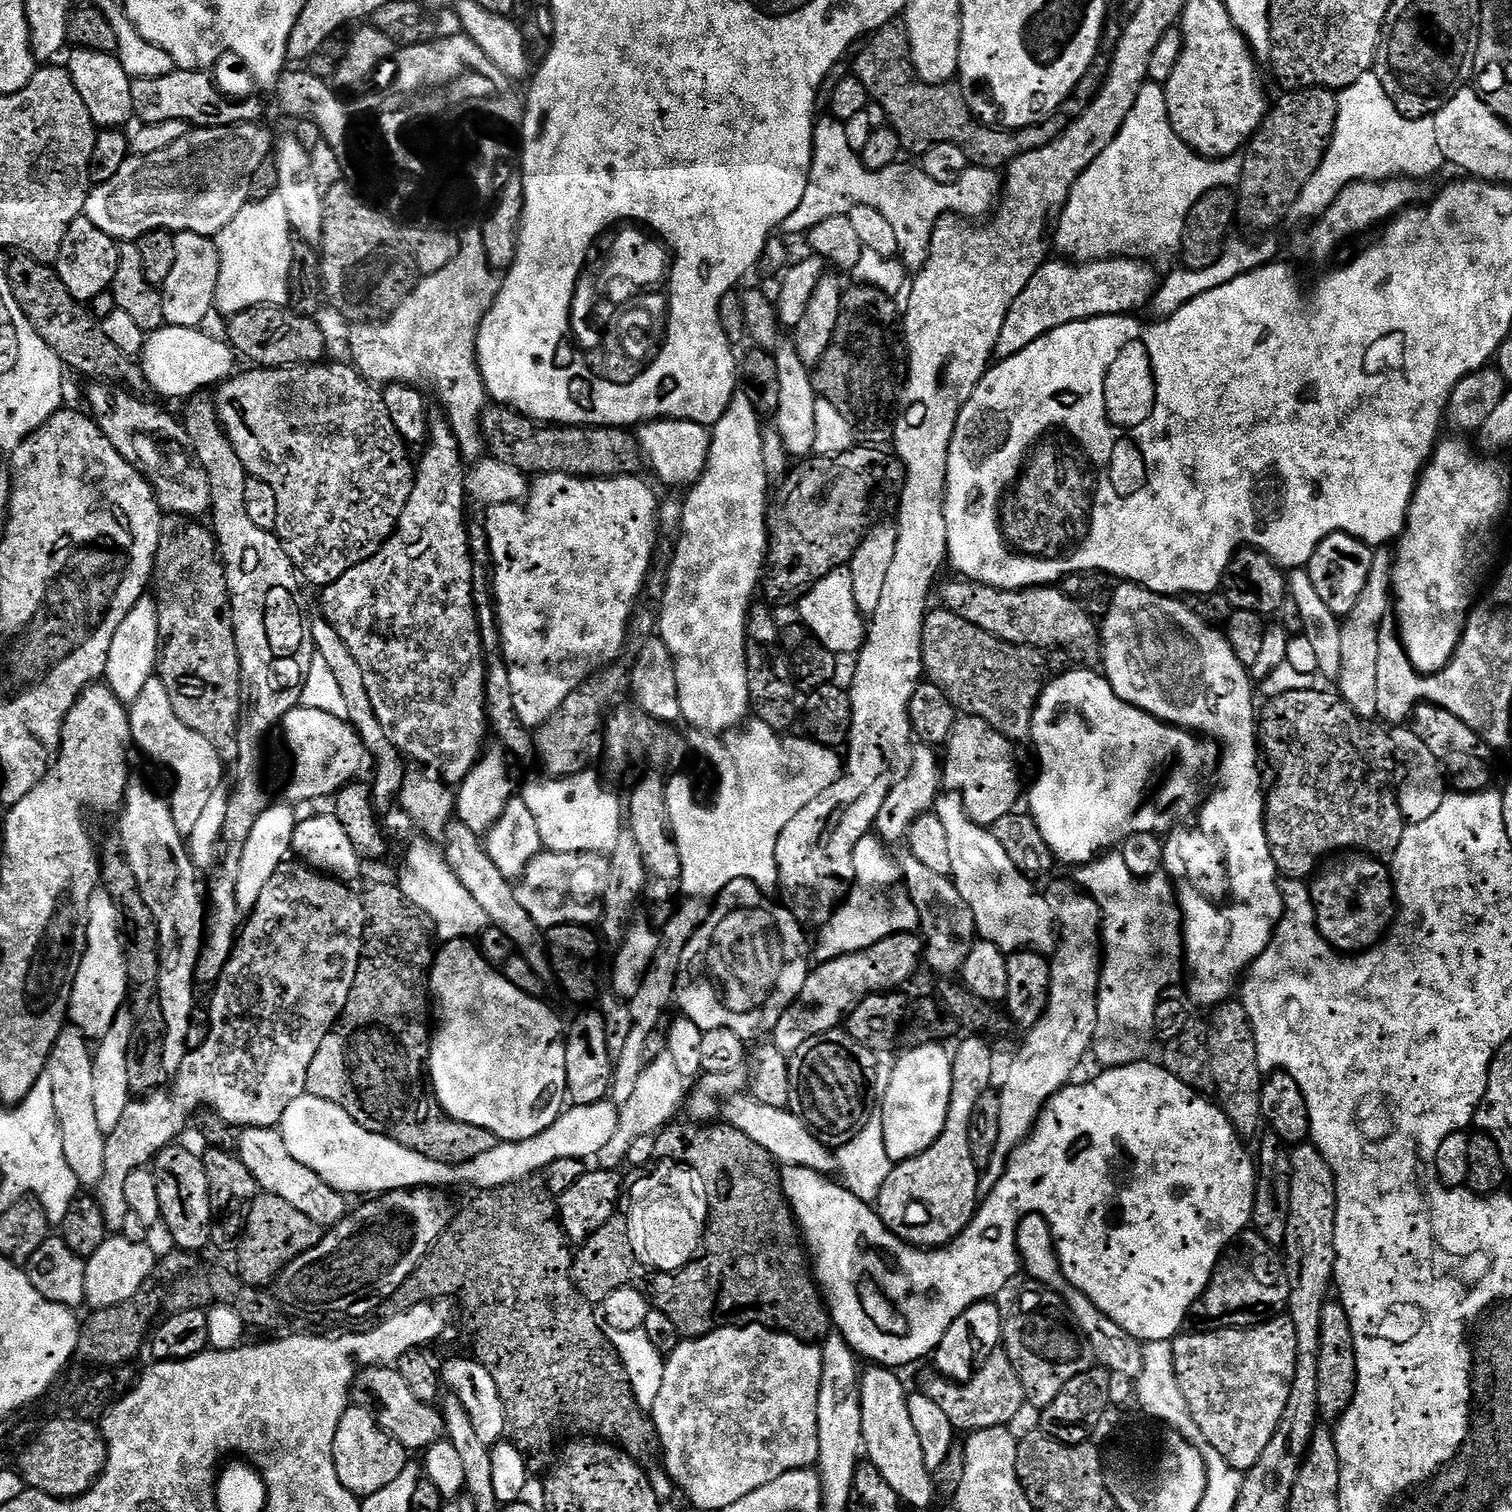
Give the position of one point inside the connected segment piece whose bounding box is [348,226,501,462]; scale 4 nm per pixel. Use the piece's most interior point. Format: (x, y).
(430, 338)

